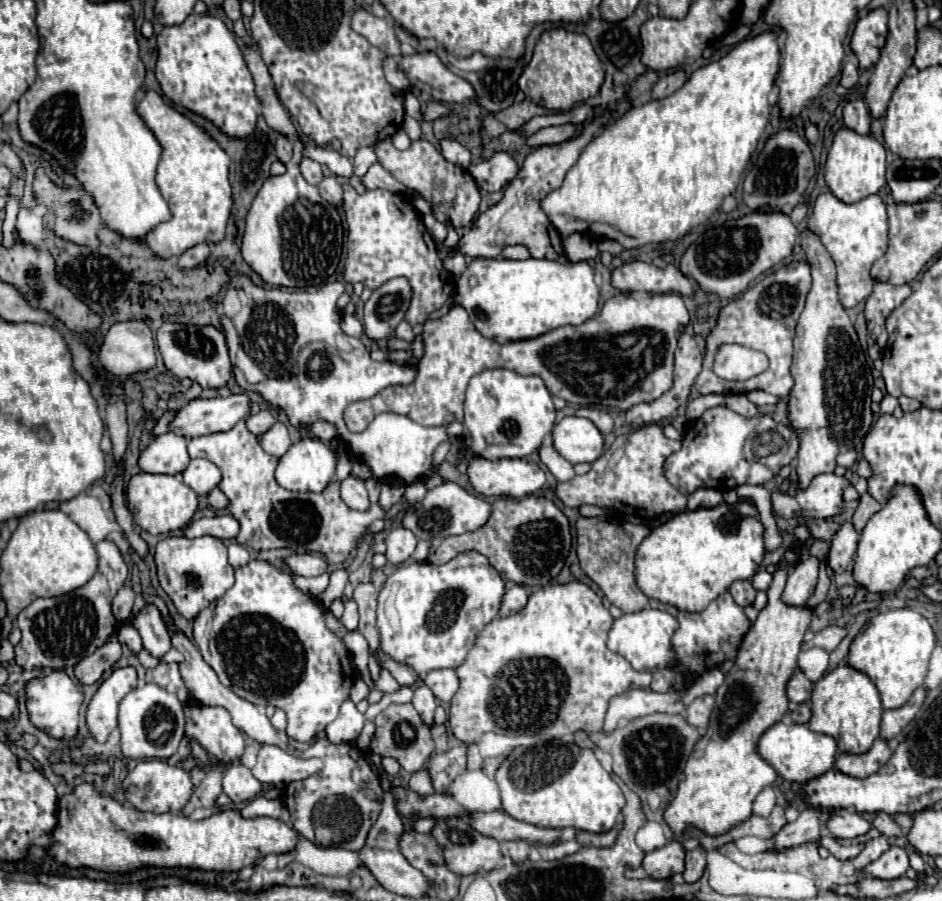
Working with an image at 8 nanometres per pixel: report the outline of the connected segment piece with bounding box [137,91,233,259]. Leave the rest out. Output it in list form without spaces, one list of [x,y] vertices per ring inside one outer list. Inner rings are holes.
[[[147,91],[147,95],[139,101],[137,111],[163,147],[163,155],[157,169],[157,185],[173,213],[173,219],[169,223],[157,225],[145,237],[145,243],[153,253],[167,259],[179,257],[189,247],[195,247],[199,243],[223,241],[227,221],[233,213],[229,155],[203,127],[193,123],[175,107],[167,105],[157,91]]]

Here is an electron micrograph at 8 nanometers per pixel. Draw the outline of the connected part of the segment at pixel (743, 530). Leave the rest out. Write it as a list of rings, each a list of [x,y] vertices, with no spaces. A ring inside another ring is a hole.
[[[739,499],[733,505],[721,503],[711,509],[697,509],[697,511],[685,511],[657,529],[651,531],[649,537],[643,539],[643,543],[637,549],[635,557],[635,575],[637,575],[637,585],[641,591],[657,599],[661,603],[675,605],[681,611],[703,611],[721,591],[727,591],[729,585],[737,579],[751,579],[755,571],[763,565],[765,559],[765,527],[759,519],[759,511],[753,501]]]

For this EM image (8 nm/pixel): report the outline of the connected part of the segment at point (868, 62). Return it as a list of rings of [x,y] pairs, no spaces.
[[[883,7],[869,11],[863,19],[857,21],[857,27],[851,37],[851,47],[859,57],[859,69],[869,69],[877,63],[887,35],[887,11]]]

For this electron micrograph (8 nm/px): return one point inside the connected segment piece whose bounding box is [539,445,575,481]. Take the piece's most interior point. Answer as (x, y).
(559, 466)

